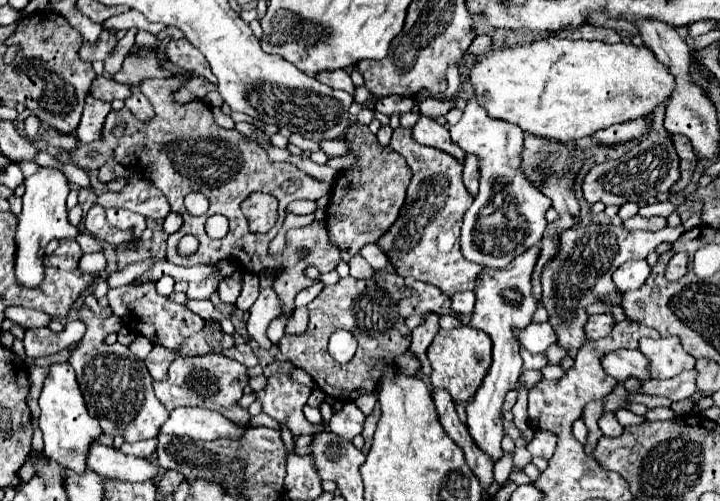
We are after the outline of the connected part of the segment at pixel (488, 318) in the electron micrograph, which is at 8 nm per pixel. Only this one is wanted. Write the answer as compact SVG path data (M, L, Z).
M531 247L525 253L517 255L505 269L483 269L477 277L475 287L475 309L471 313L469 327L485 331L493 341L493 361L491 367L475 393L473 401L467 405L467 427L475 443L495 461L503 455L501 439L503 439L503 399L505 393L511 389L517 389L517 381L523 373L521 369L521 355L519 355L519 343L511 333L511 327L525 327L531 323L531 315L537 309L537 299L533 295L531 275L537 263L539 247Z

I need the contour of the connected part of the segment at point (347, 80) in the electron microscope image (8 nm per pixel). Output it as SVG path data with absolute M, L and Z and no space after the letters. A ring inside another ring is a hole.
M345 69L321 71L321 73L317 73L317 75L315 75L315 79L317 79L317 81L321 81L321 83L325 83L325 85L329 85L329 87L343 89L343 91L347 91L347 93L351 93L351 95L353 95L355 85L353 85L353 81L351 81L351 77L349 77L349 73L347 73Z

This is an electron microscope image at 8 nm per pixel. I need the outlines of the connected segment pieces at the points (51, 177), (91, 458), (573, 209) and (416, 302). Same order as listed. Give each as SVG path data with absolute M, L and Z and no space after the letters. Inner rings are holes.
M41 167L39 173L25 179L25 195L23 195L23 211L19 215L17 235L15 235L15 277L19 285L33 289L39 287L39 283L45 279L45 245L53 239L75 239L79 235L79 229L69 223L65 199L69 195L69 183L65 175L57 169Z
M97 441L89 445L87 453L89 469L97 471L103 477L127 479L127 481L147 481L157 475L157 467L145 459L123 455L113 447L105 447Z
M565 171L563 177L549 177L543 181L541 191L553 201L555 211L559 211L559 219L551 223L551 231L561 231L579 223L579 203L575 197L575 173Z
M377 271L371 279L341 279L337 285L331 287L323 287L323 291L319 293L319 297L315 297L309 305L309 321L311 325L307 327L305 333L301 335L283 335L281 341L277 343L281 357L291 361L293 365L303 367L305 371L311 373L311 377L315 379L315 385L329 397L339 399L339 401L353 401L357 397L361 397L363 393L371 393L375 391L377 379L379 379L379 367L381 361L393 363L393 359L397 355L401 355L403 351L409 349L411 345L411 331L405 327L405 317L407 315L427 315L427 313L439 313L439 315L455 315L451 311L451 299L447 295L443 295L437 287L433 287L431 283L423 283L411 277L401 277L397 273L387 273L387 271ZM345 329L351 331L355 335L355 339L359 341L359 349L355 353L355 357L349 363L337 363L335 359L331 359L329 351L327 351L327 341L331 337L331 333Z

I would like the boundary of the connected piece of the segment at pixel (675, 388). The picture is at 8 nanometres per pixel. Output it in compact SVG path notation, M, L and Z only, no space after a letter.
M695 369L693 371L683 371L681 375L667 379L667 381L657 381L657 379L649 379L641 383L641 393L643 395L661 395L661 397L669 397L671 401L679 401L679 399L687 399L691 393L695 393Z

